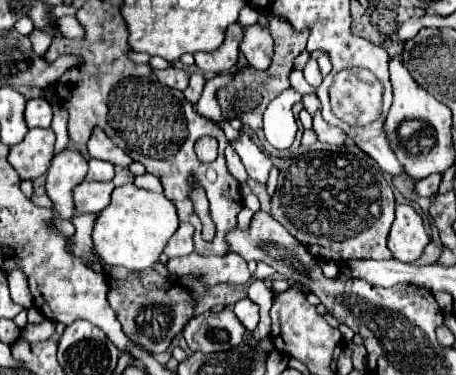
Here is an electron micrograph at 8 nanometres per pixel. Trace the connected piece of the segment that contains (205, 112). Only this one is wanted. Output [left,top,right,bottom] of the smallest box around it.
[195,75,237,141]

